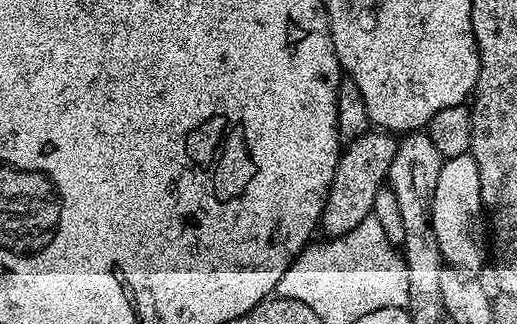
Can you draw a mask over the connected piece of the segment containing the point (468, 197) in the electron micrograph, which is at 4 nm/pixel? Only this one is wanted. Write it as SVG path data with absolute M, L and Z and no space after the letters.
M472 154L442 161L431 204L433 235L439 240L442 259L458 272L477 272L487 262L487 215L481 202L479 164Z

